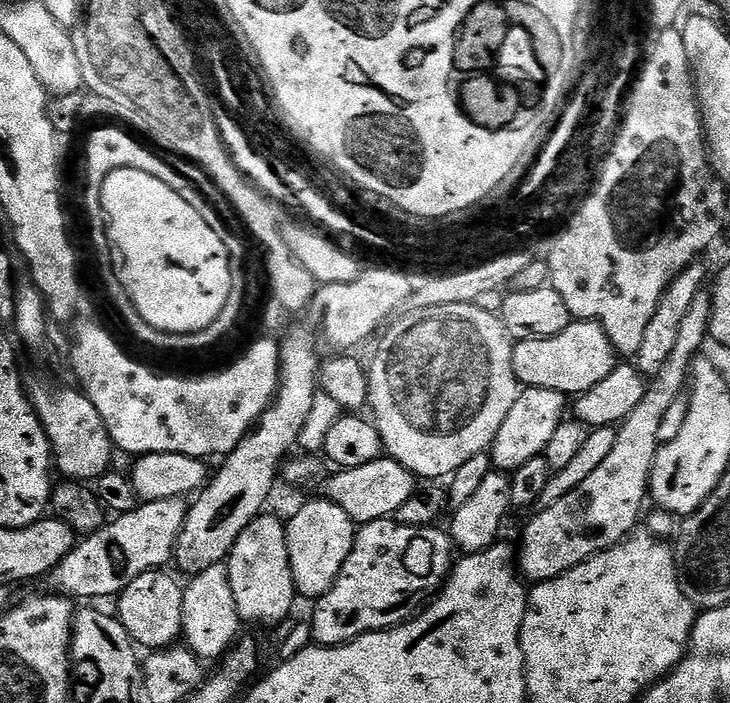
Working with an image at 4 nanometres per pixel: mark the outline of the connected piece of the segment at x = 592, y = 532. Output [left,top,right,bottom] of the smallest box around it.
[518,290,712,582]

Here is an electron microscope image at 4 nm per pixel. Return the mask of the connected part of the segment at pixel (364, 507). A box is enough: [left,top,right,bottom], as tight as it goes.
[323,458,418,526]

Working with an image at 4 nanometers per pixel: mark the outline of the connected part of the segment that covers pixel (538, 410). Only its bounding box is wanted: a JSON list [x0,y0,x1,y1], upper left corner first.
[490,387,566,474]

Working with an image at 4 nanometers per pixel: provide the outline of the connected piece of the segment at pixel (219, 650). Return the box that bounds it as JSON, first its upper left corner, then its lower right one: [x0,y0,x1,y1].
[182,563,242,661]

